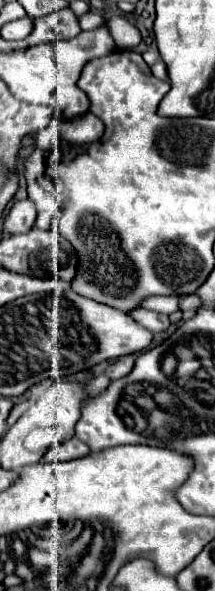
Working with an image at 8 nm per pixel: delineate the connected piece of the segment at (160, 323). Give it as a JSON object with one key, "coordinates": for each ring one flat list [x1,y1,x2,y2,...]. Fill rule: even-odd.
{"coordinates":[[135,308,129,312,129,316,141,324,143,328,151,330,151,332,163,332,169,328,169,316,167,314,159,314,153,310,145,310,145,308]]}

